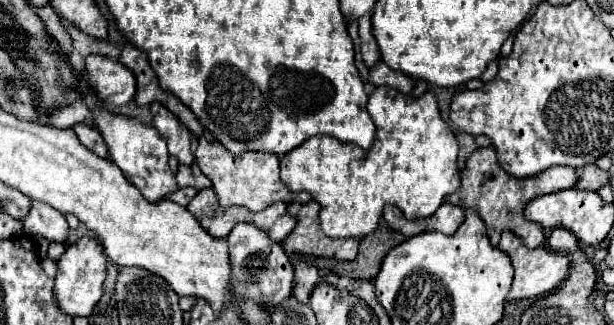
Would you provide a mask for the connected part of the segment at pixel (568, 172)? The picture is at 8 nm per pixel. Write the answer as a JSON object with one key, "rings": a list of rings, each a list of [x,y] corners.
{"rings":[[[488,146],[488,148],[478,148],[468,158],[466,168],[462,170],[462,186],[456,192],[448,194],[446,202],[456,204],[464,210],[468,210],[468,208],[476,210],[482,216],[482,220],[486,222],[488,236],[494,246],[498,244],[500,234],[506,228],[506,230],[512,230],[514,234],[518,234],[528,248],[538,248],[546,238],[546,230],[540,224],[528,222],[524,218],[526,204],[538,196],[574,188],[576,182],[578,182],[576,168],[566,168],[566,166],[554,166],[554,168],[548,168],[546,172],[540,172],[538,176],[528,176],[528,178],[510,176],[500,168],[500,164],[496,160],[496,150],[492,146]]]}

